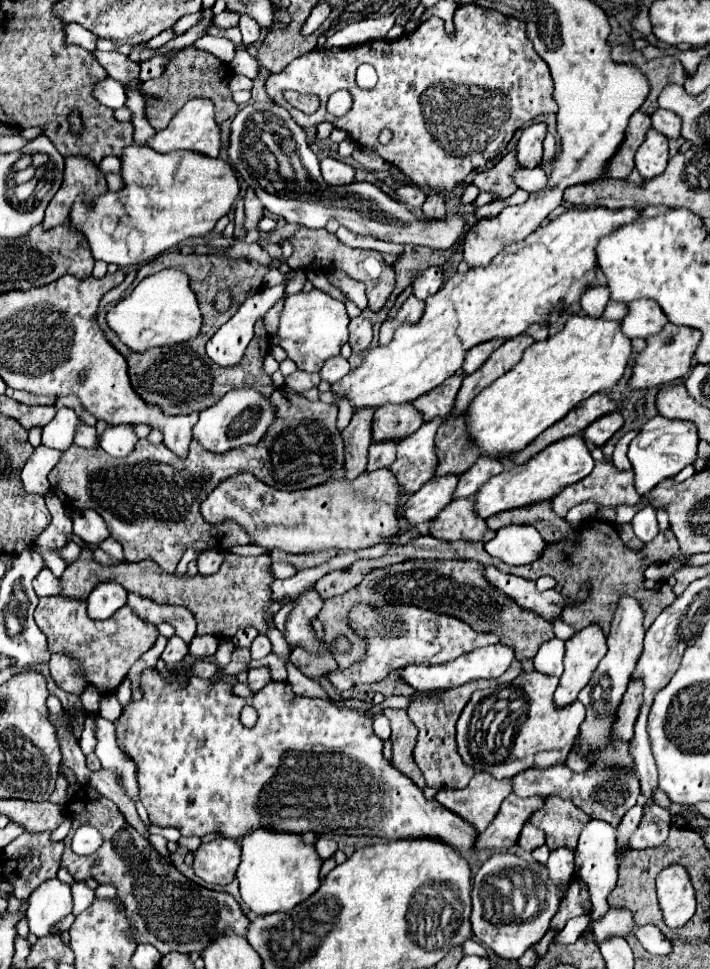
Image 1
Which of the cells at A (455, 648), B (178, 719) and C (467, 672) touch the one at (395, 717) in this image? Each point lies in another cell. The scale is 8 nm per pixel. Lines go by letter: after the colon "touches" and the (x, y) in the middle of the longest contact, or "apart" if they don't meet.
A: apart
B: touches (405, 775)
C: apart

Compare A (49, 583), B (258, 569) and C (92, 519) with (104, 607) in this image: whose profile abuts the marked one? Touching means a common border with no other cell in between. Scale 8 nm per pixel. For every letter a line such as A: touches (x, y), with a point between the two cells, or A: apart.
A: apart
B: touches (107, 582)
C: apart

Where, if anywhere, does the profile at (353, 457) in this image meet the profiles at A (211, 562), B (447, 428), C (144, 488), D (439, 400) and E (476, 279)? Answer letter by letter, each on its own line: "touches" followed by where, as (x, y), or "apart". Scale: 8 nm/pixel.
A: apart
B: apart
C: touches (343, 449)
D: apart
E: touches (363, 409)

